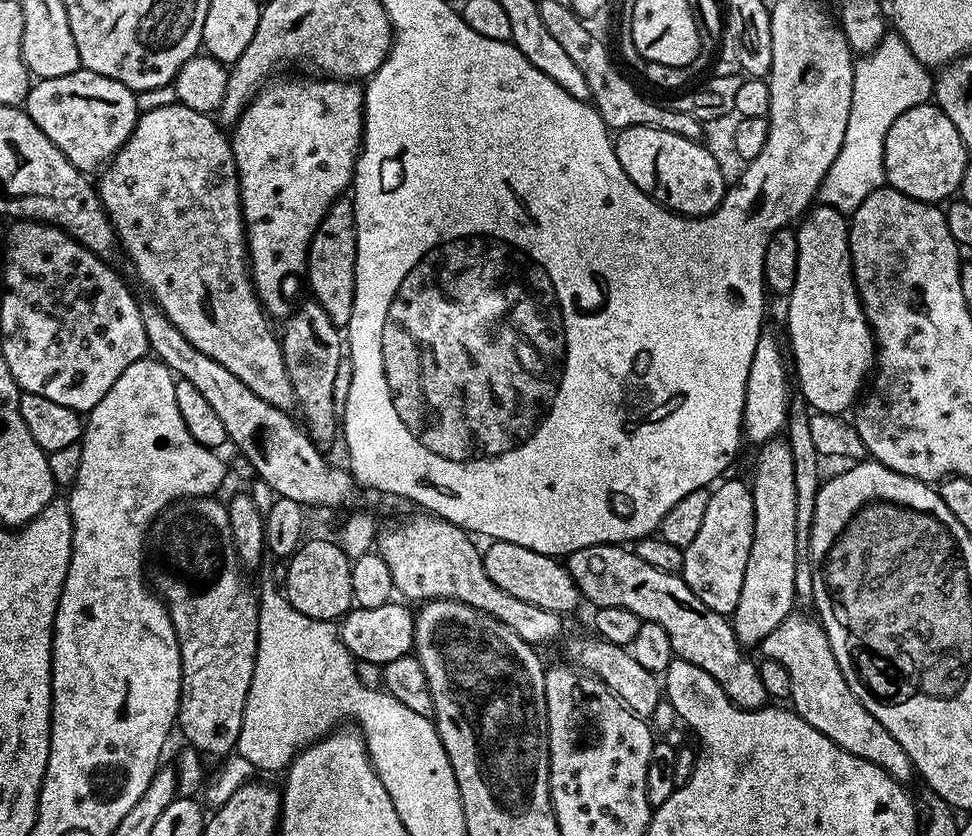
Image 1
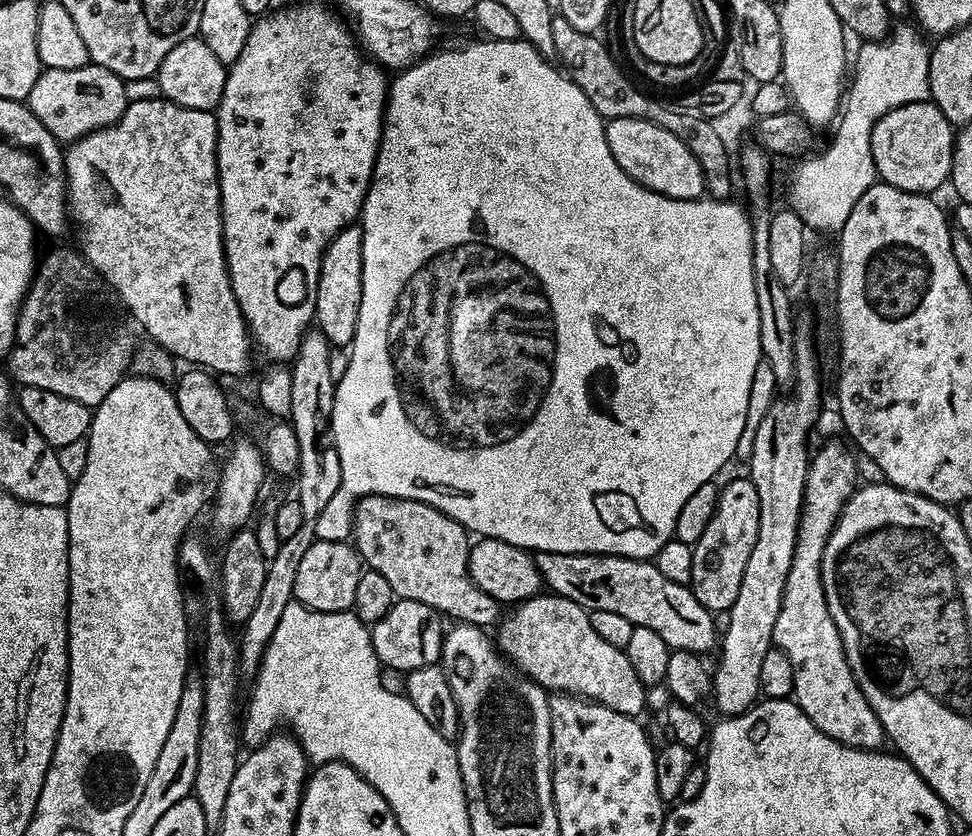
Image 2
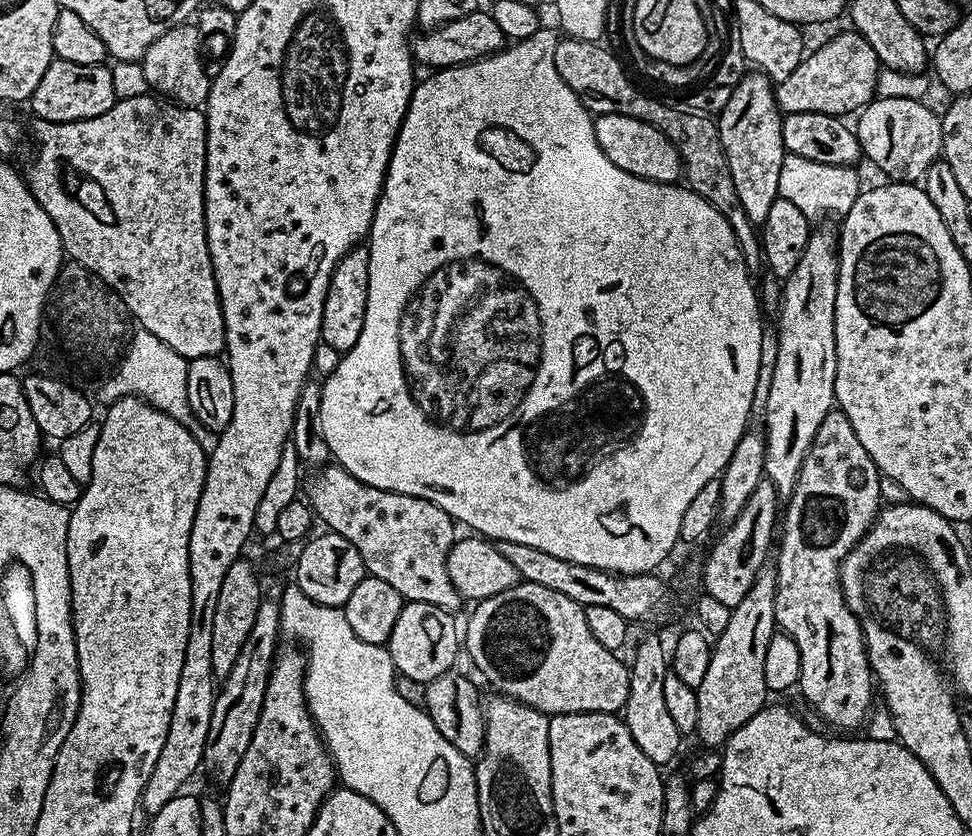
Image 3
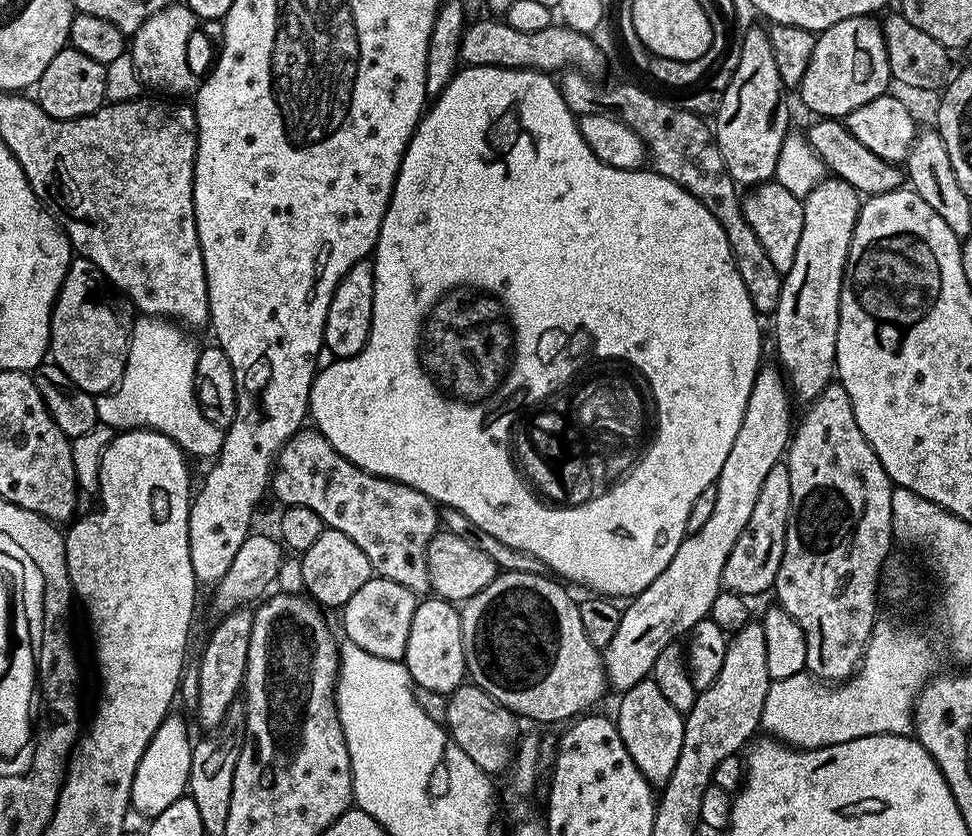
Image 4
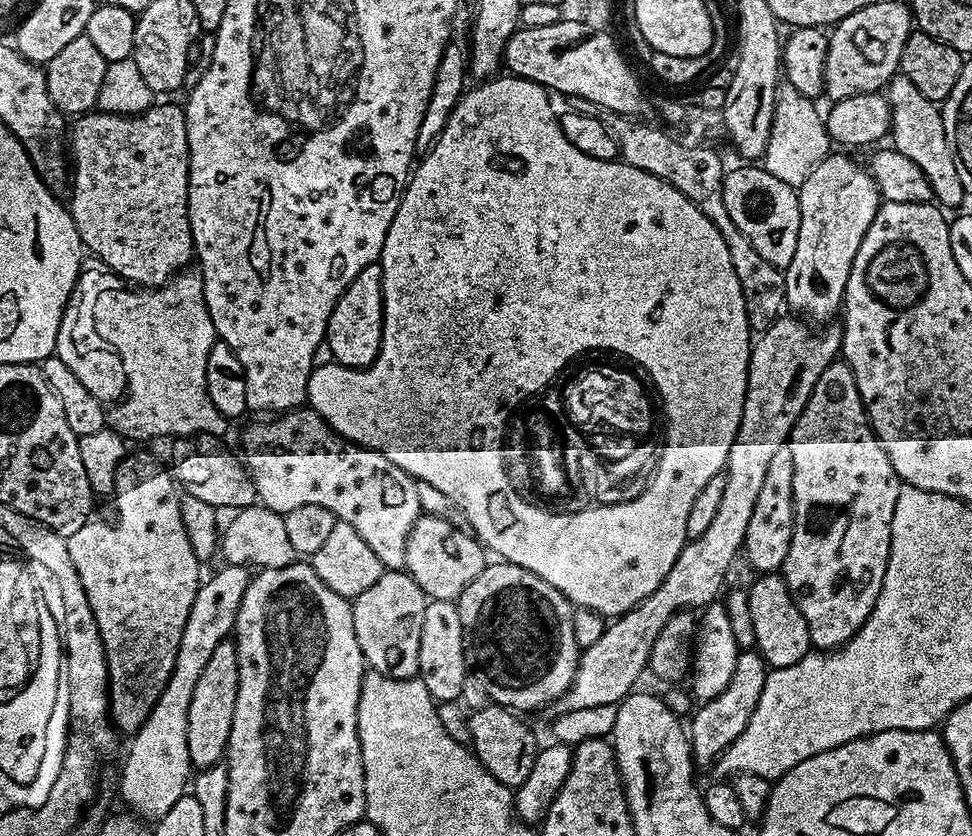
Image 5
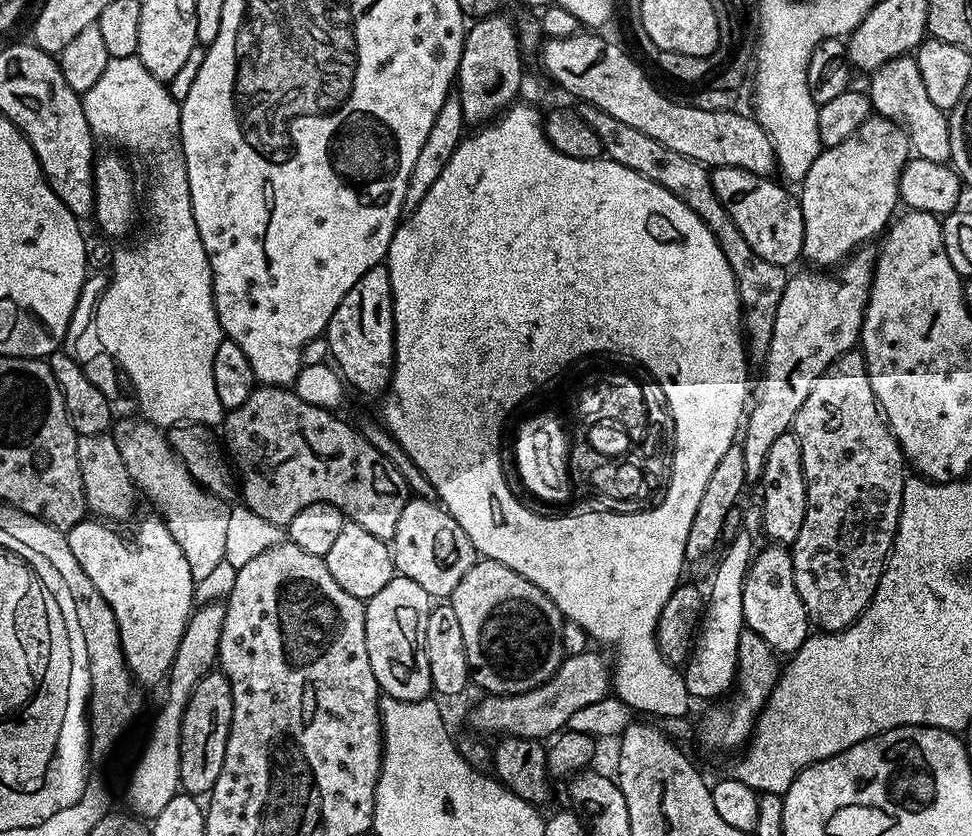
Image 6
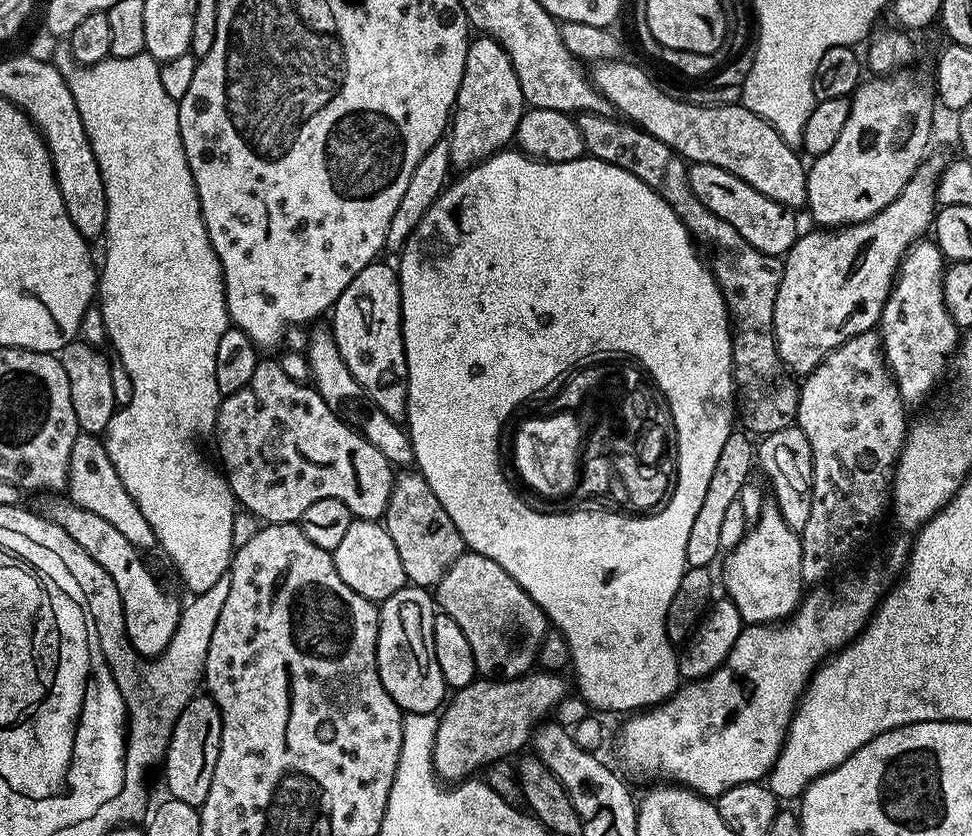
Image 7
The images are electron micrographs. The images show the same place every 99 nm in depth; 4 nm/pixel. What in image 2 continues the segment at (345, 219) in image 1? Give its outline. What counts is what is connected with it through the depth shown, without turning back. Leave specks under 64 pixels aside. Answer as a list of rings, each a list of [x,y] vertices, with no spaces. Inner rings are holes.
[[[359,223],[344,228],[326,246],[316,287],[315,327],[333,348],[347,349],[358,330],[358,310],[362,306],[362,242],[364,229]]]

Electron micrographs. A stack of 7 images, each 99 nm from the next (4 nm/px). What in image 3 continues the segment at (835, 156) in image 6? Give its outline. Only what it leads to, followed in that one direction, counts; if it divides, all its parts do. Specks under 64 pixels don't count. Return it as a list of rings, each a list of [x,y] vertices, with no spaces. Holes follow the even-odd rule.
[[[828,226],[817,227],[820,229],[817,232],[815,229],[809,235],[806,242],[806,250],[802,250],[802,258],[798,258],[798,266],[794,266],[794,274],[790,274],[788,279],[783,281],[780,293],[780,307],[778,309],[780,321],[776,324],[776,336],[774,336],[774,342],[778,346],[778,358],[774,358],[774,374],[768,377],[768,393],[764,401],[762,401],[762,408],[764,408],[764,425],[762,425],[764,434],[764,474],[782,498],[792,495],[794,486],[798,482],[798,474],[802,470],[802,462],[810,450],[810,442],[814,442],[814,434],[818,434],[818,426],[822,426],[822,418],[826,418],[826,414],[833,411],[836,404],[834,382],[838,374],[838,350],[836,349],[836,335],[834,334],[834,310],[836,309],[836,299],[838,298],[838,270],[840,269],[840,262],[838,259],[837,233],[833,229],[831,232],[830,229],[824,227]]]

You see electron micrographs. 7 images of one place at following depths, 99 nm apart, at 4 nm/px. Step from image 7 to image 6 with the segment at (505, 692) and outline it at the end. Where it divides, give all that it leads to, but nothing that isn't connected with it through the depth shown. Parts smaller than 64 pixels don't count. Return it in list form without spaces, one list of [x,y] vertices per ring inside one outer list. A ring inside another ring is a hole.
[[[595,650],[565,656],[560,669],[542,686],[509,696],[485,695],[480,708],[472,712],[471,727],[477,733],[500,732],[507,736],[536,739],[541,742],[555,737],[578,710],[607,697],[610,692],[610,664]]]

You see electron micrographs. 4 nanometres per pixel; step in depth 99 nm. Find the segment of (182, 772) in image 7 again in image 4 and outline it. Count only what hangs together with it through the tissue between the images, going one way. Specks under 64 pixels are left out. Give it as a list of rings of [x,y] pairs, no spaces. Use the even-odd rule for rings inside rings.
[[[243,606],[219,617],[204,644],[204,653],[198,661],[198,702],[194,709],[194,715],[200,719],[204,730],[217,728],[222,718],[226,718],[226,710],[230,710],[230,706],[237,703],[241,695],[250,654],[252,613],[251,607]]]

